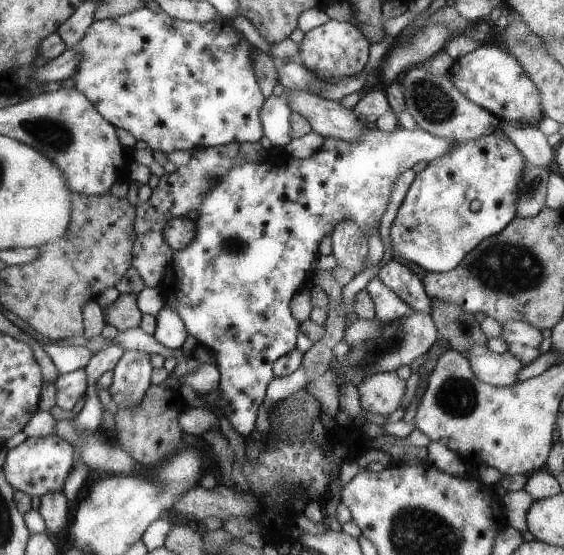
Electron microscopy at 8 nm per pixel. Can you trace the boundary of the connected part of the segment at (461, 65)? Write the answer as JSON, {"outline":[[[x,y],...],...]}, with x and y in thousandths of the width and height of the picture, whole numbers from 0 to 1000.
{"outline":[[[858,79],[803,108],[794,139],[805,157],[837,186],[860,195],[887,218],[917,218],[927,223],[954,222],[963,213],[959,182],[945,144],[933,135],[918,108],[894,85]]]}

